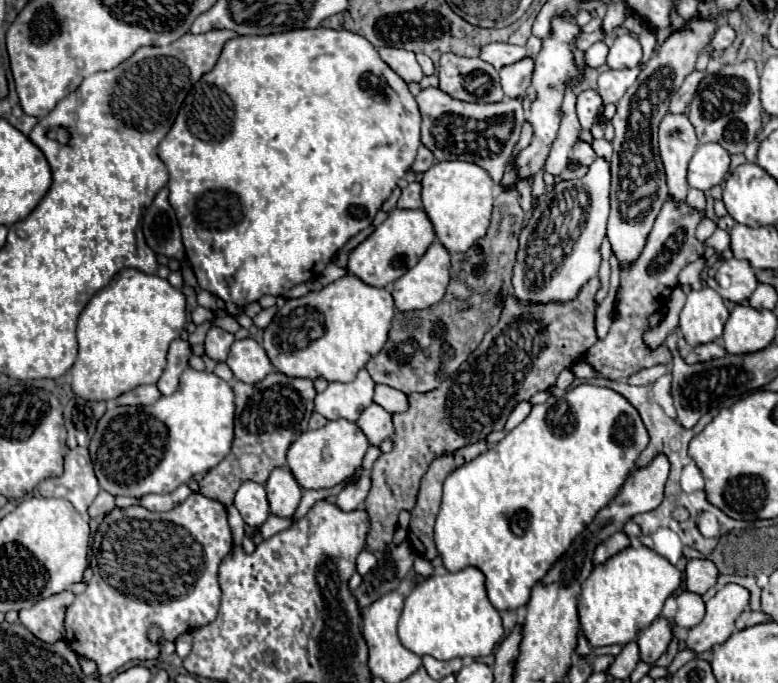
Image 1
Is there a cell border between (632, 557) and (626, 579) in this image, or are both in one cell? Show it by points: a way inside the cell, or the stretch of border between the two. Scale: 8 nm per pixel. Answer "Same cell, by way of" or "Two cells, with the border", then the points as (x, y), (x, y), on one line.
Same cell, by way of (628, 566)

